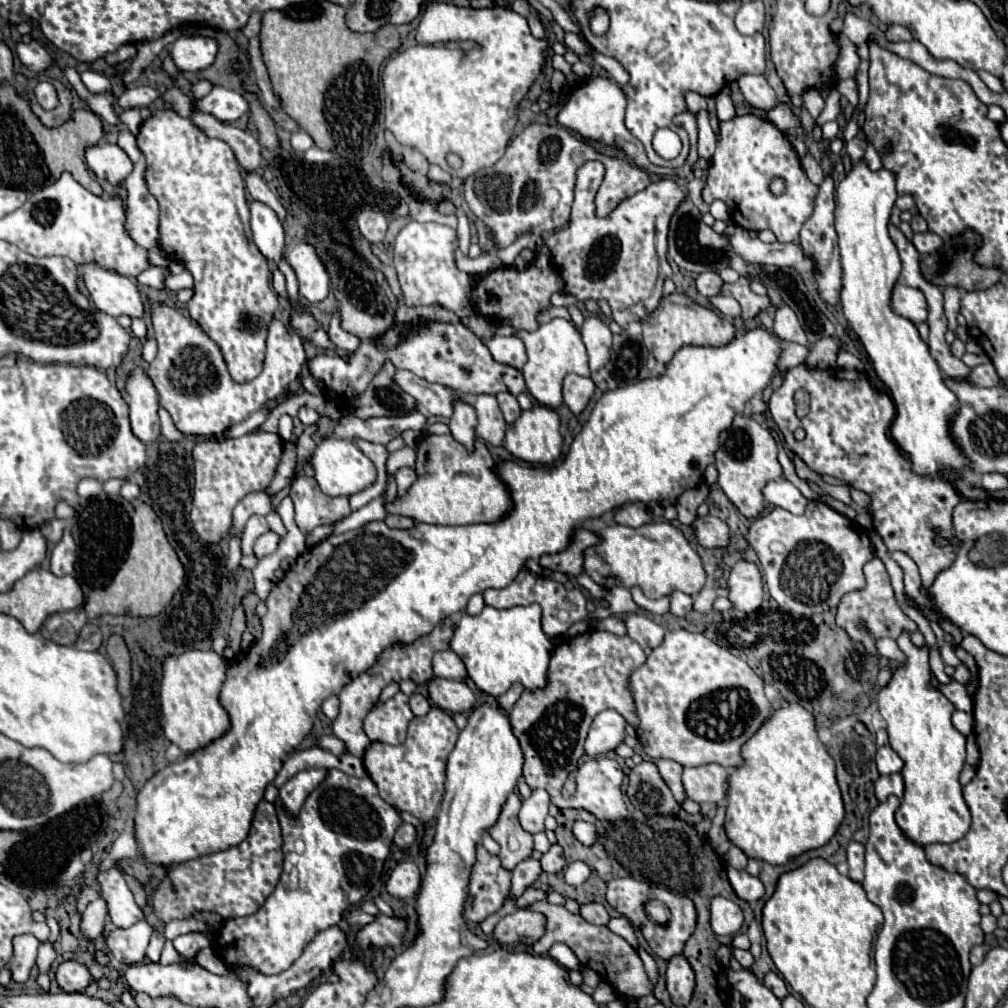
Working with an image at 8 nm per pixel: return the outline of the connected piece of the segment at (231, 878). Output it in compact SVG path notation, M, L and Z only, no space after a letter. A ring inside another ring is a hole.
M263 800L253 816L251 832L241 844L167 868L165 878L153 890L153 914L163 924L175 918L191 918L197 912L217 912L227 920L255 914L259 906L251 896L269 896L275 890L281 876L281 862L281 826L277 810Z

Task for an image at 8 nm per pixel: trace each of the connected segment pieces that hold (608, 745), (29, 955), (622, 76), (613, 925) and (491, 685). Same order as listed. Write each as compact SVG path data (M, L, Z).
M615 710L601 712L589 730L585 740L585 754L587 756L601 756L609 750L615 750L625 736L625 718Z
M21 934L13 938L13 958L9 966L15 982L25 982L29 978L31 966L35 964L35 958L37 958L37 946L39 946L39 940L33 934Z
M593 50L592 58L602 68L607 70L611 78L613 78L619 84L627 84L630 76L629 73L623 68L623 66L614 58L605 56L597 51Z
M617 916L617 918L611 918L609 920L609 924L607 924L607 928L613 932L613 934L617 934L617 936L621 936L621 938L625 938L633 948L637 948L637 938L635 938L635 930L633 930L633 926L631 926L631 922L625 918L625 916Z
M537 604L501 610L485 606L477 616L461 612L449 646L461 656L467 674L477 688L495 698L505 694L513 682L523 684L527 690L545 686L545 672L553 650L553 642L541 630L541 608Z

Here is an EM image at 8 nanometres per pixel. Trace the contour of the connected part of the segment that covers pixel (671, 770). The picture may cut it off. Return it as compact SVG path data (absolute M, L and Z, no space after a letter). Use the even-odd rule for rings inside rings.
M657 760L655 764L659 768L661 778L665 780L665 784L671 788L673 796L677 798L677 802L681 802L685 798L685 790L683 790L683 784L681 784L681 770L683 770L683 766L673 762L673 760Z

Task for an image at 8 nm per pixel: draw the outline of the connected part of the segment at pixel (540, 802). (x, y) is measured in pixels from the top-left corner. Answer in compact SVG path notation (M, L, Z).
M533 790L531 796L523 800L523 806L519 810L521 826L531 834L543 832L545 830L543 822L549 814L547 806L549 806L549 794L545 790Z

